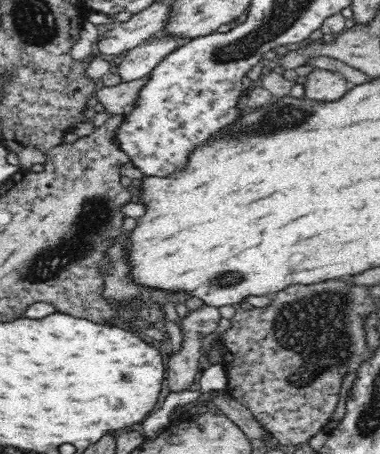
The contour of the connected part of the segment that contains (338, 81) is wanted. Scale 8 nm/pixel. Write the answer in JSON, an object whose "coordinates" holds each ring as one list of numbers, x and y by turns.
{"coordinates":[[315,68,306,75,304,97,315,101,337,101,350,88,342,73]]}

